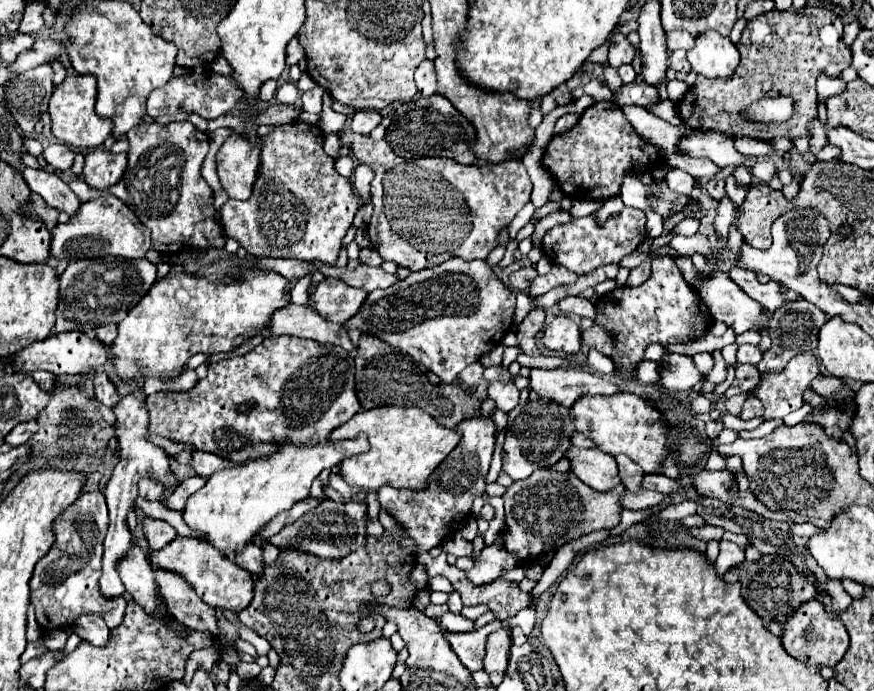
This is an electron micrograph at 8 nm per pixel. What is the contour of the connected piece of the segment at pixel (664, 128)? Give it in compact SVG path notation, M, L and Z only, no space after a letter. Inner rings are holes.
M626 105L626 107L622 107L622 111L636 131L640 131L650 143L656 143L660 147L660 151L664 151L664 157L676 153L676 145L678 145L678 139L682 137L682 133L692 133L690 127L686 127L686 125L674 127L668 121L664 121L636 105Z

